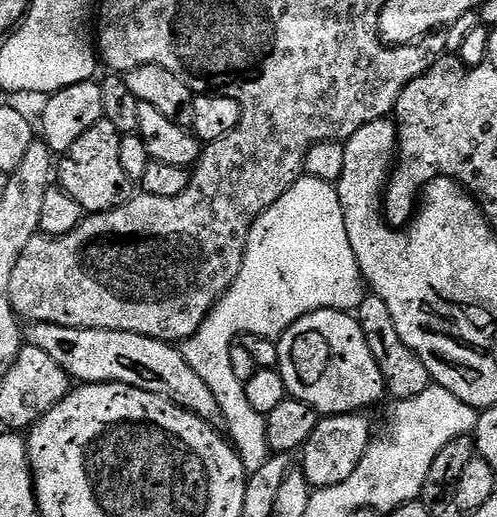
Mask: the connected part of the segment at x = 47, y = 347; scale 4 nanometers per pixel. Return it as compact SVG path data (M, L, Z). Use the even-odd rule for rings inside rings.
M33 322L27 324L26 343L29 347L42 349L42 353L48 354L53 361L58 361L58 365L62 365L62 369L66 369L69 380L75 381L77 384L121 383L130 385L134 389L142 389L146 393L154 393L162 396L163 399L169 399L174 406L194 413L217 429L224 426L222 409L218 407L214 393L210 393L210 385L206 385L206 381L202 381L202 377L198 377L198 372L188 364L184 352L179 346L166 341L158 341L154 337L142 337L142 333L126 333L110 329L78 329L66 325Z

